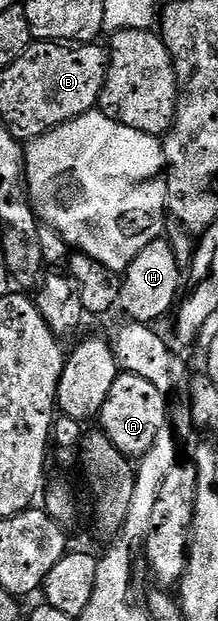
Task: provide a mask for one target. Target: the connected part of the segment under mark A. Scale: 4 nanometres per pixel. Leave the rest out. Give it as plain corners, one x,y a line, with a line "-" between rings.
125,372
119,373
118,379
116,380
116,384
112,384
112,392
108,392
108,400
104,400
104,408
102,409
102,413
100,415
100,429
106,433
108,436
108,440
112,440
112,444
116,444
116,448
121,454
125,454
127,459
137,460
148,452
148,448
152,448
152,444
156,440
156,436
160,436
160,432
162,430
167,429
168,426
168,410
166,414
166,402
168,402
167,395
162,394
160,392
160,388
156,388
156,384
151,384
149,380
144,380
140,376
136,376
135,374
128,374

